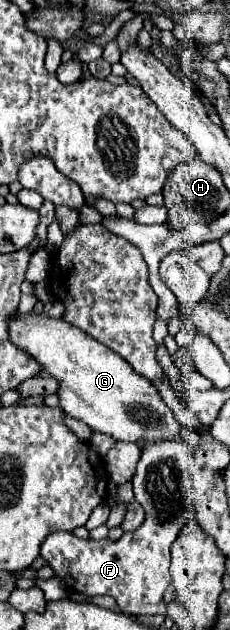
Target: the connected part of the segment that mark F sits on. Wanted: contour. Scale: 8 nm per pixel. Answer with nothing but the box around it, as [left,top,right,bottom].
[41,440,195,614]

